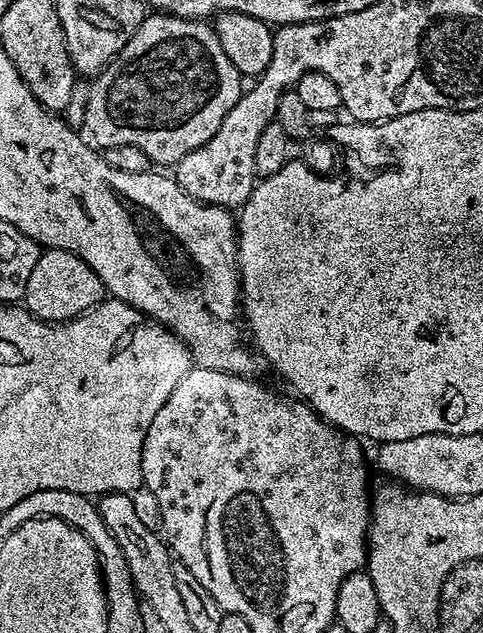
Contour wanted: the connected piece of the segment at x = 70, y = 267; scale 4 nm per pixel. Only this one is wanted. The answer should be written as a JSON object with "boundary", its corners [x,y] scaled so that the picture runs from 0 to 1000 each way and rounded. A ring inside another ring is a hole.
{"boundary":[[[91,392],[70,419],[70,428],[62,431],[62,441],[54,444],[54,464],[46,480],[81,506],[130,509],[184,493],[217,468],[215,449],[203,433],[195,433],[195,427],[186,427],[186,420],[170,414],[170,408],[137,395]]]}

